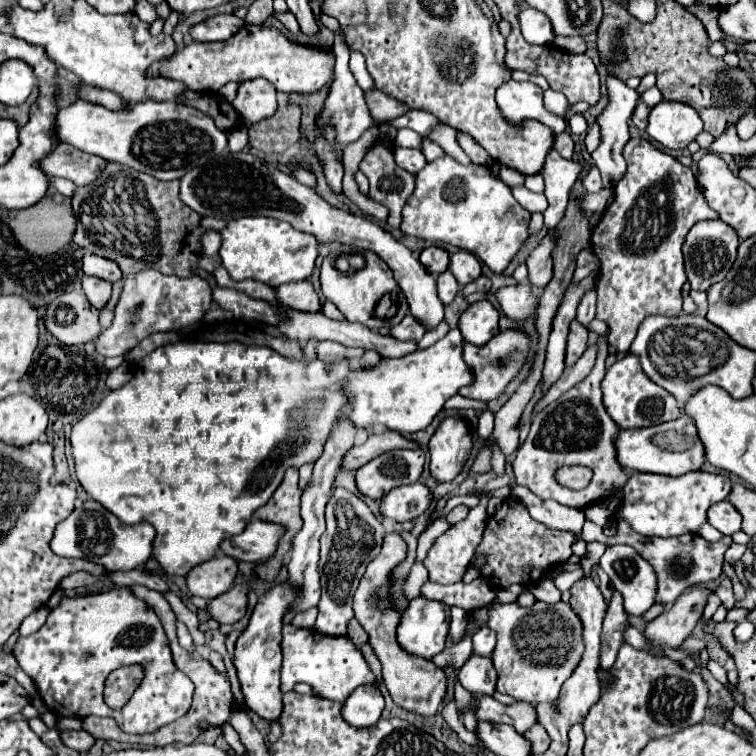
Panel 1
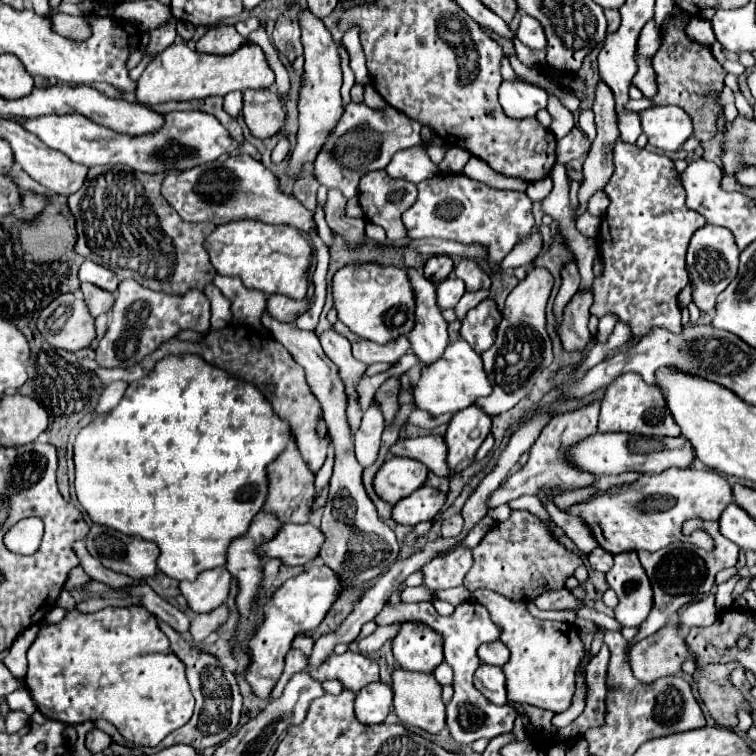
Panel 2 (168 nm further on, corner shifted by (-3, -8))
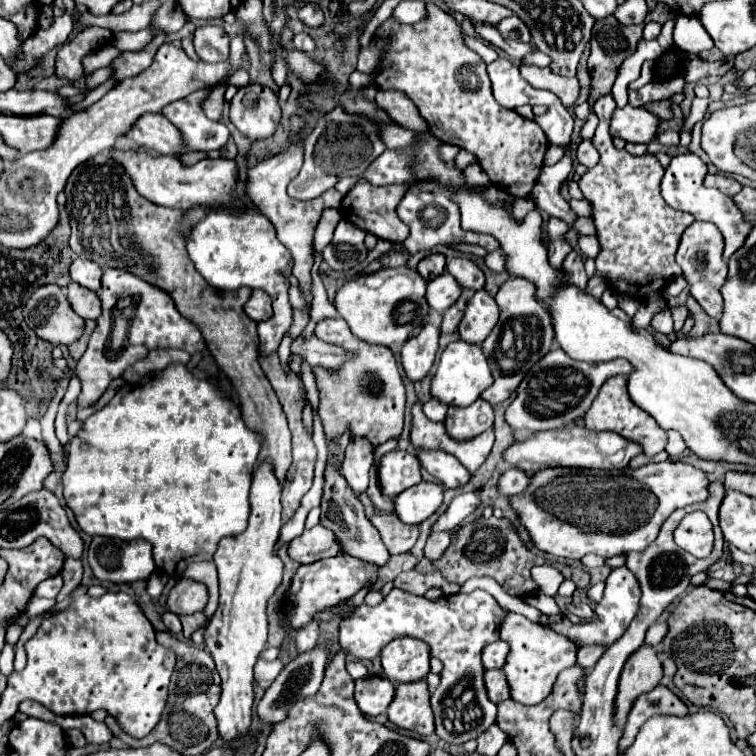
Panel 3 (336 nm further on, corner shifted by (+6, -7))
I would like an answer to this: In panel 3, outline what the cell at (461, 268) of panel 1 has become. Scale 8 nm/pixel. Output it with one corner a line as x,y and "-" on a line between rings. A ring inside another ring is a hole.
466,257
450,259
446,269
460,283
462,289
480,291
484,287
484,273
482,273
482,269
474,261
470,261

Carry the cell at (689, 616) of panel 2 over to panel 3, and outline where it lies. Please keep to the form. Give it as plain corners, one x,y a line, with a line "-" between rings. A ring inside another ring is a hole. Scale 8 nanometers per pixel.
656,621
656,623
648,629
646,639
644,639
644,645
648,645
648,647
658,647
658,645
662,643
666,631
668,631
668,629
666,629
666,623
664,623
664,621

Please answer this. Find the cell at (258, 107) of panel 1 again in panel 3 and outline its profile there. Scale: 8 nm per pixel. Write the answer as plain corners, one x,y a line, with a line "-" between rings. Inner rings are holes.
248,83
238,87
238,93
230,101
230,121
252,141
272,137
280,117
278,97
268,85

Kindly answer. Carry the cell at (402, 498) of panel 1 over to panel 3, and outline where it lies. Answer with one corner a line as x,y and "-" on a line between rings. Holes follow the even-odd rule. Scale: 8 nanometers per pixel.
422,481
396,497
396,515
404,523
422,523
442,505
444,489
438,483

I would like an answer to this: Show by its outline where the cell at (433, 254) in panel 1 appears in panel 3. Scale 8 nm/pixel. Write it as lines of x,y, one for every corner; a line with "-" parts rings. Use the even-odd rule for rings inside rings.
436,253
436,255
424,257
424,259
418,263
418,273
420,273
426,281
430,281
430,279
442,275
442,273
444,273
444,267
446,267
444,255

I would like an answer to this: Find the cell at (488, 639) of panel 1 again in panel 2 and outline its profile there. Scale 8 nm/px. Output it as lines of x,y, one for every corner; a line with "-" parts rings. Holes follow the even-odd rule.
493,640
479,646
479,658
483,664
503,666
509,660
509,650
501,640

